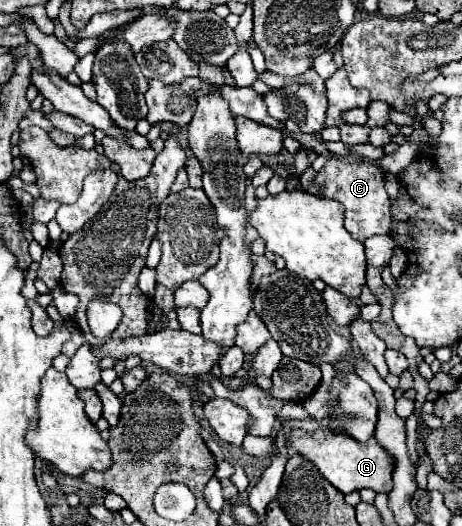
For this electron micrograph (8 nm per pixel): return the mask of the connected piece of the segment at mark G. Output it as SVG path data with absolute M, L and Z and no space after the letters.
M320 428L312 434L304 432L304 430L292 430L288 434L286 444L296 454L300 454L308 462L312 462L320 470L320 474L342 494L350 494L350 492L362 490L362 488L370 488L374 492L390 492L390 488L392 488L390 456L386 456L386 452L382 452L382 448L378 448L378 444L374 444L374 438L370 440L370 444L354 444L354 440L350 440L350 436L330 436L330 432Z

